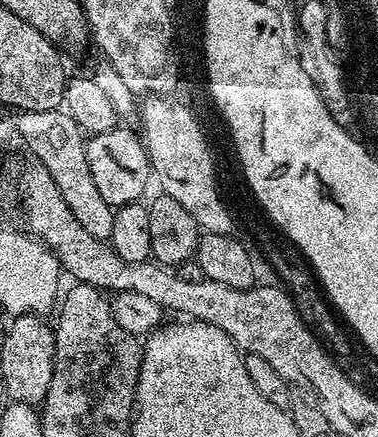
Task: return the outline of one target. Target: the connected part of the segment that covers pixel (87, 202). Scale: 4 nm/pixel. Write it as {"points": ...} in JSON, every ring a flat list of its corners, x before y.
{"points":[[61,108,19,112,17,117,16,128,24,139,26,148,32,156,40,159,40,163,44,163,44,167,48,167,48,175,52,175,56,187,60,187,60,195,64,195,64,203,68,203,68,207,72,207,72,215,80,219,80,227,84,227,88,235,96,235,96,239,109,241,112,235,115,206,104,203,96,182,92,180,92,171,88,167,86,154,87,138,82,128]]}

